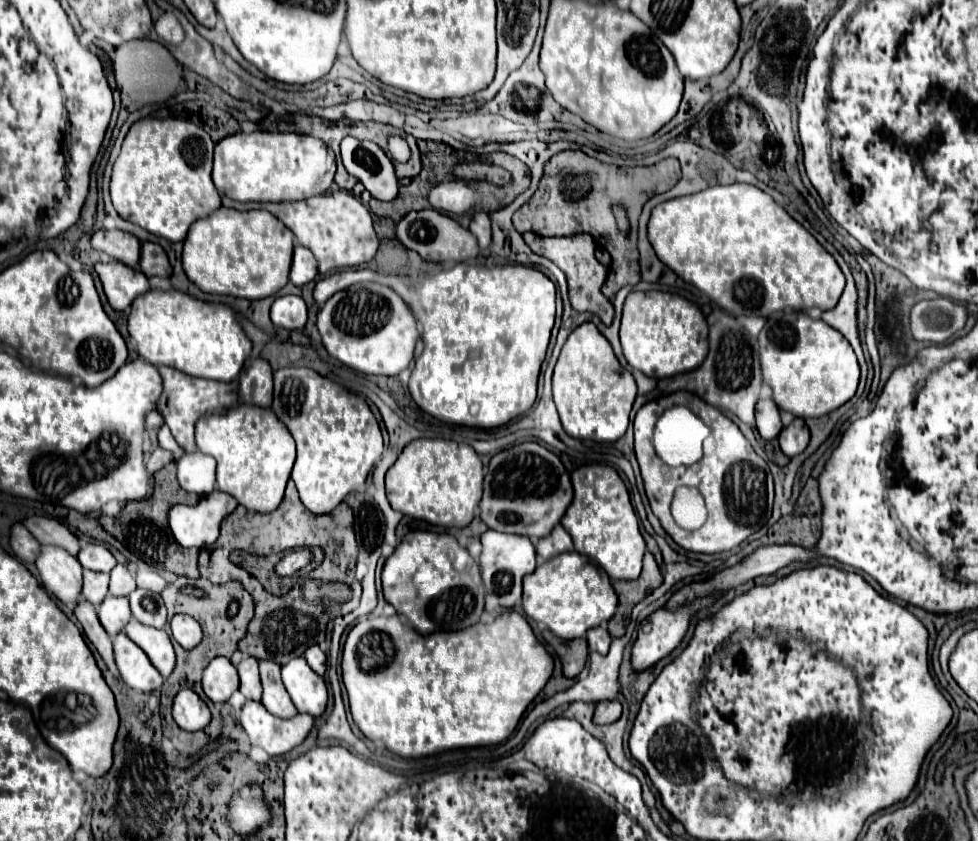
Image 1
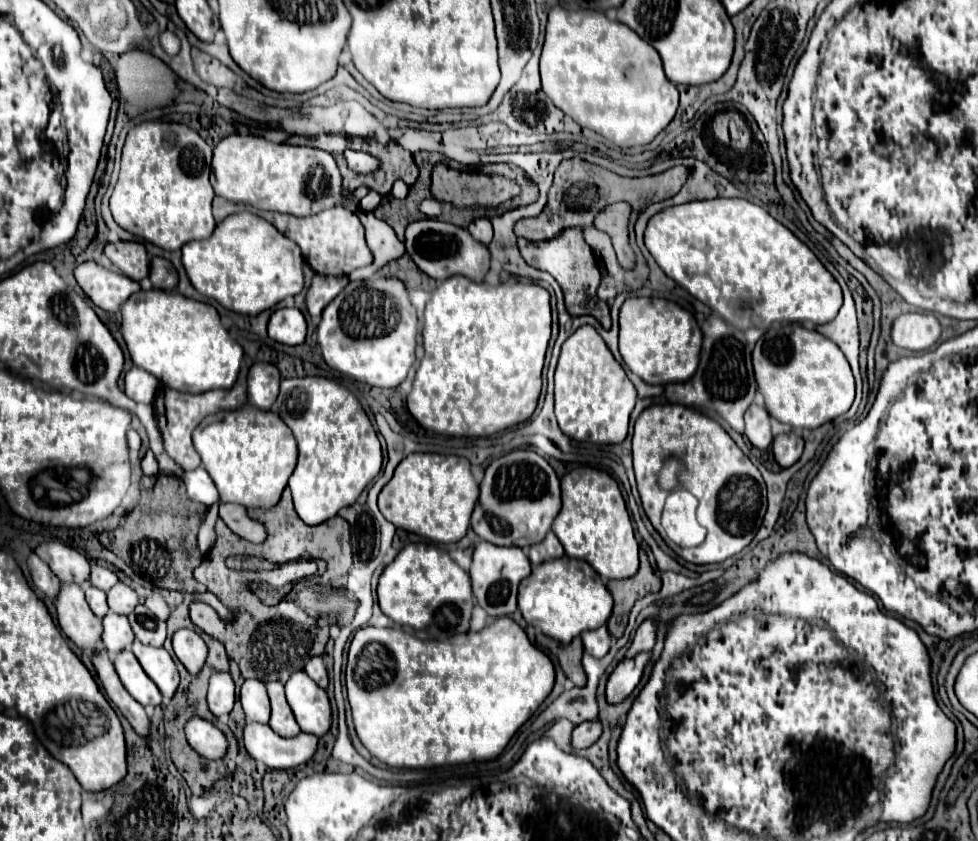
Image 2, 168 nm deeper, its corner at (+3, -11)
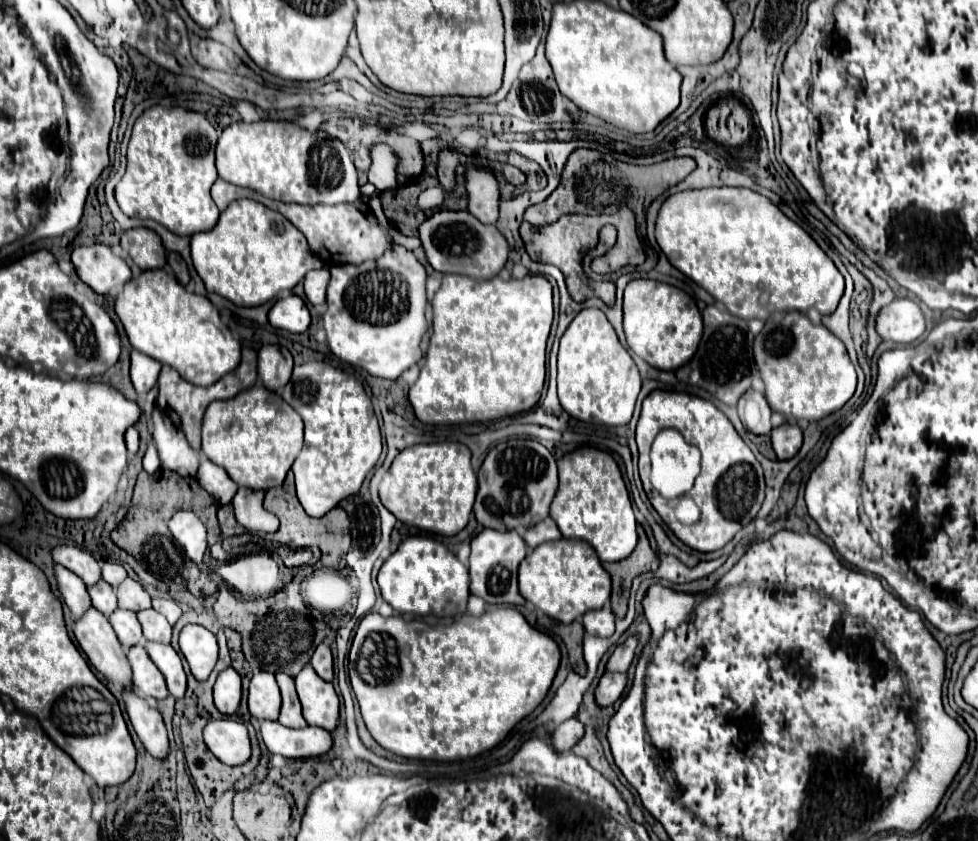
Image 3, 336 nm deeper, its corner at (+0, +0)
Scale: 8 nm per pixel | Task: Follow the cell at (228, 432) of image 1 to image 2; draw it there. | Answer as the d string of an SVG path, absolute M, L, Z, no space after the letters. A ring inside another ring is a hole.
M250 404L206 417L194 430L192 438L194 448L202 458L202 466L220 492L220 500L209 507L197 535L197 546L205 554L216 540L214 526L220 504L232 502L244 508L274 508L294 472L298 450L290 428L282 424L278 414L262 412Z

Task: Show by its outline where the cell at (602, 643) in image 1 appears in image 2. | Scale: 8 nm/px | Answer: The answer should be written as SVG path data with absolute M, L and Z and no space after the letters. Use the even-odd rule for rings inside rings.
M606 626L596 628L594 632L584 632L582 642L584 642L584 650L594 658L602 658L610 650L610 634Z

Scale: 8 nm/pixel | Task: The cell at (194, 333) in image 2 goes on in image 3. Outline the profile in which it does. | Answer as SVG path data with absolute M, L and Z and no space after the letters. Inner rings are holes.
M169 269L143 271L139 277L129 279L115 299L115 313L125 327L129 343L137 351L175 367L181 373L181 377L193 385L203 385L203 387L213 385L213 381L219 381L225 373L229 373L231 369L235 369L239 365L241 345L237 339L233 339L231 331L221 323L219 311L211 305L211 301L207 297L189 293L177 281L177 277L173 277L173 273Z

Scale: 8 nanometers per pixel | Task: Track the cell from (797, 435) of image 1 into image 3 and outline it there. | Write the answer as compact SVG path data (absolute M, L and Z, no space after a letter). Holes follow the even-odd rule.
M783 423L781 427L775 427L771 431L771 443L777 459L789 459L795 457L795 453L801 449L803 443L803 431L797 425Z

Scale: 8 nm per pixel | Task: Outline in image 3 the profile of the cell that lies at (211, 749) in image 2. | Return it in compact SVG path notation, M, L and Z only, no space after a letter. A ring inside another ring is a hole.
M233 719L211 721L205 727L205 743L225 765L243 765L251 757L251 741L245 723Z

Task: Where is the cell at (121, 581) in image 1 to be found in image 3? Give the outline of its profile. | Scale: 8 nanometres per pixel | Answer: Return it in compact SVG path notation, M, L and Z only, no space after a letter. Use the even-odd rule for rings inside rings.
M125 579L119 589L117 589L117 597L119 597L119 609L127 609L127 611L143 611L151 607L151 597L149 593L133 579Z

